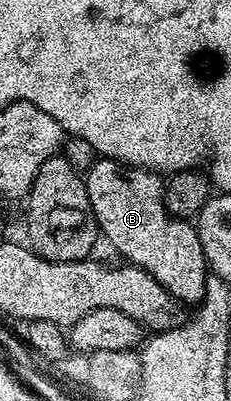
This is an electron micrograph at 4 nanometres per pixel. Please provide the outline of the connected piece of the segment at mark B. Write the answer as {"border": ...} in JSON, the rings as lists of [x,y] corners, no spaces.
{"border":[[[96,158],[84,176],[84,185],[99,235],[103,239],[105,236],[127,263],[149,272],[181,304],[199,305],[206,294],[210,267],[195,223],[168,212],[164,204],[165,181],[147,168]]]}

